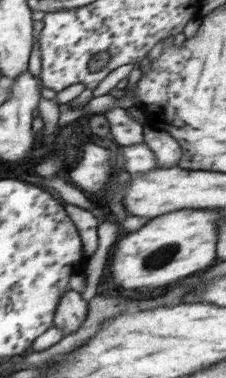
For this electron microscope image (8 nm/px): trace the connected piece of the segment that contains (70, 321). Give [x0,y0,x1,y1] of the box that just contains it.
[55,290,88,336]

